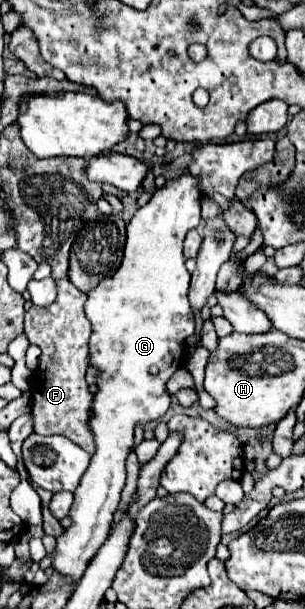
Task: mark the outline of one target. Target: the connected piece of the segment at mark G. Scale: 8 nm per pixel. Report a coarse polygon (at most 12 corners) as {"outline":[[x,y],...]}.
{"outline":[[199,179],[157,189],[87,293],[95,453],[41,569],[77,585],[109,537],[135,427],[195,333]]}

